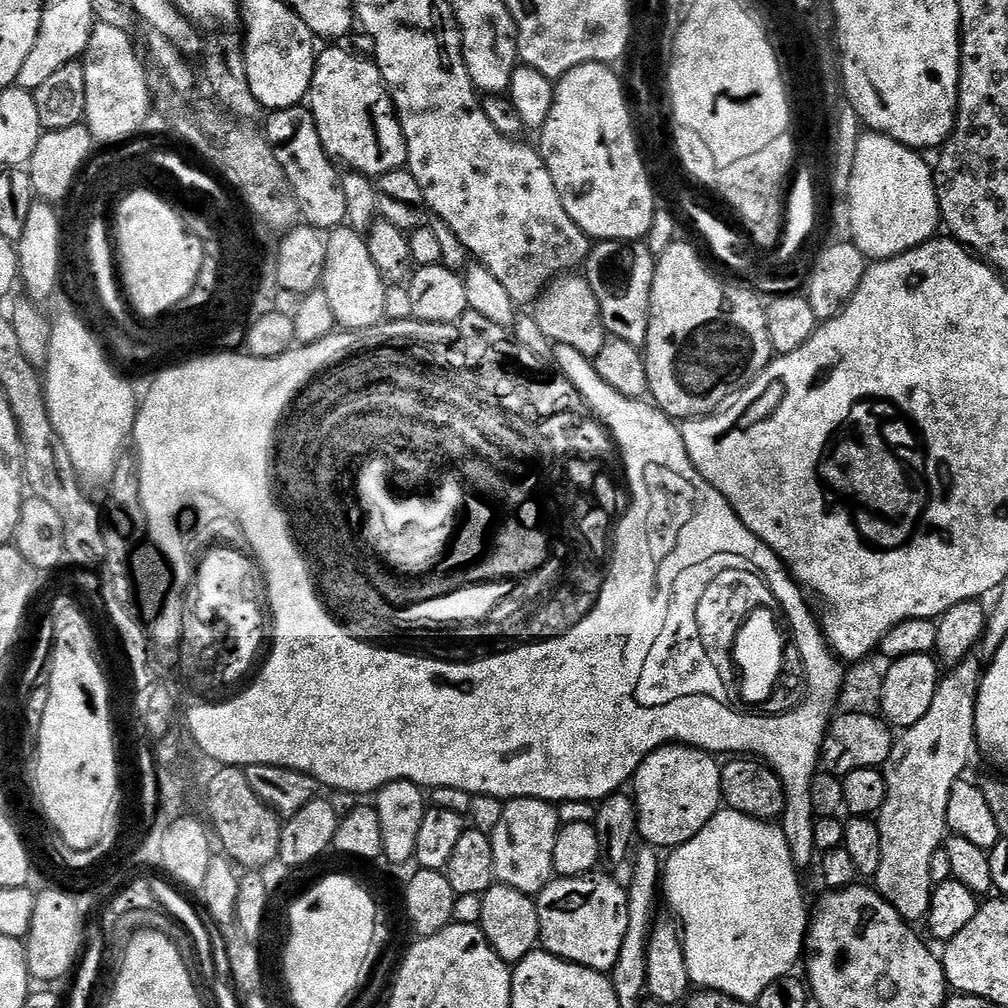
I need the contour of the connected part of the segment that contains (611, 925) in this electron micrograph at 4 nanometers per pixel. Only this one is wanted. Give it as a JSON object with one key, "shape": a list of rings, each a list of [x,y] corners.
{"shape":[[[600,875],[553,878],[535,897],[535,903],[543,951],[608,974],[618,962],[622,938],[626,938],[628,894],[623,883],[619,884],[612,876]]]}

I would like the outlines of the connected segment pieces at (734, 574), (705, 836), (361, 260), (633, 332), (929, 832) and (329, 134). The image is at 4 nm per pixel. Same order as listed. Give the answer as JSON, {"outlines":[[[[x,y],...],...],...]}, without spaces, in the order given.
{"outlines":[[[[751,569],[722,572],[704,591],[704,595],[695,610],[699,638],[702,641],[703,649],[706,650],[708,659],[713,663],[719,678],[722,679],[722,684],[726,686],[730,694],[735,693],[738,688],[733,651],[739,630],[744,621],[756,609],[768,608],[772,610],[776,607],[776,599],[770,593],[764,580]]],[[[724,806],[690,842],[679,844],[667,856],[662,864],[662,896],[668,899],[682,929],[689,981],[701,989],[712,988],[755,1005],[771,983],[789,975],[799,960],[801,963],[810,923],[810,908],[804,905],[800,889],[801,873],[790,854],[783,827]]],[[[341,226],[327,237],[328,253],[324,267],[322,291],[330,298],[330,310],[334,310],[337,325],[344,330],[362,330],[385,319],[386,282],[380,276],[374,258],[370,258],[368,241],[361,233]]],[[[601,240],[589,251],[586,261],[586,277],[594,290],[600,307],[599,317],[612,336],[622,338],[626,342],[643,346],[648,337],[648,311],[650,310],[650,294],[656,273],[657,257],[652,256],[647,243],[629,242],[626,240]]],[[[967,658],[953,667],[941,679],[936,688],[934,702],[930,710],[914,726],[903,729],[892,745],[892,753],[883,769],[886,782],[886,802],[878,813],[880,837],[882,838],[882,862],[874,877],[874,887],[904,920],[909,922],[923,921],[928,914],[934,887],[930,878],[930,862],[936,852],[941,851],[949,831],[947,807],[950,801],[951,788],[965,775],[968,759],[976,748],[976,694],[980,691],[982,664]]],[[[344,46],[325,47],[328,49],[325,52],[323,49],[317,55],[312,89],[306,97],[314,122],[318,126],[318,138],[322,138],[322,146],[333,161],[341,165],[344,163],[345,169],[361,172],[364,176],[379,178],[390,171],[403,169],[408,162],[408,147],[404,141],[400,120],[396,116],[396,108],[392,104],[392,94],[384,83],[380,67],[371,59],[363,60],[362,57],[340,47]]]]}

